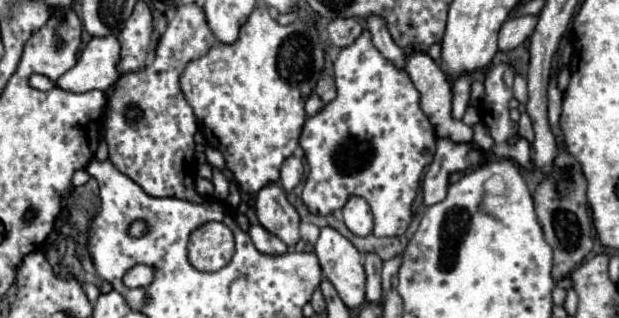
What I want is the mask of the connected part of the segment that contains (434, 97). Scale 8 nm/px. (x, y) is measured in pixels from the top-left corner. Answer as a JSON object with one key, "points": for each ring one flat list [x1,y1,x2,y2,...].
{"points":[[412,51,406,53,406,73,410,75,414,87,420,91,420,103,422,103,422,111,428,115,430,123,436,129,438,137,448,137,456,143,464,143,464,141,472,141,472,127,464,125,462,121,454,121,452,119,452,85,450,81,446,81,446,73,442,73,442,69,438,69,438,63,426,53,426,51]]}

